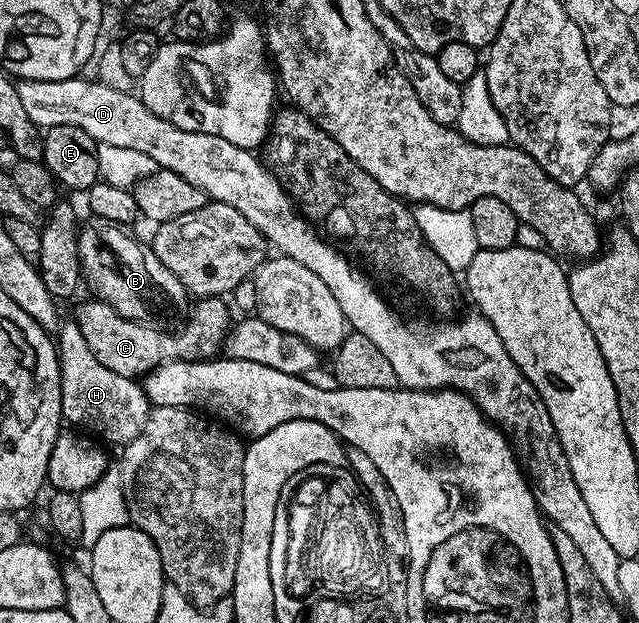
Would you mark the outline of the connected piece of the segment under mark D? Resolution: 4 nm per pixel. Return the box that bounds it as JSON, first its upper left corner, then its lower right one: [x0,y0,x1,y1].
[16,77,623,601]

